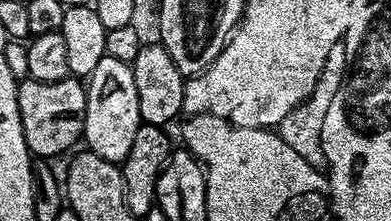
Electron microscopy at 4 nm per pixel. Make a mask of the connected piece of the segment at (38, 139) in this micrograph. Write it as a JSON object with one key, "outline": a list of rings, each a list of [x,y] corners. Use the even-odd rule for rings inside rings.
{"outline":[[[70,75],[57,83],[39,83],[22,80],[17,87],[19,119],[23,123],[23,139],[30,154],[37,159],[54,159],[65,153],[76,141],[82,140],[85,131],[87,95],[85,85]]]}

